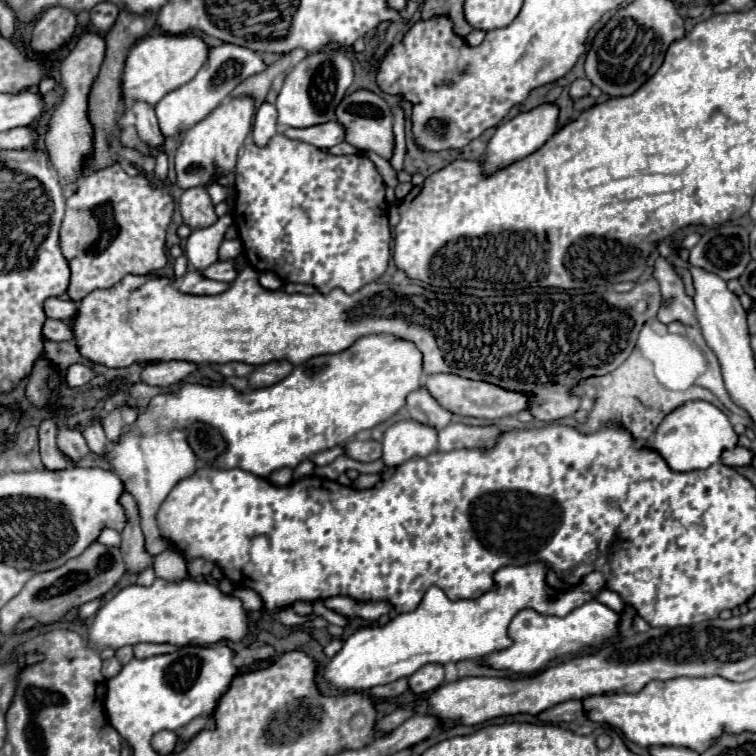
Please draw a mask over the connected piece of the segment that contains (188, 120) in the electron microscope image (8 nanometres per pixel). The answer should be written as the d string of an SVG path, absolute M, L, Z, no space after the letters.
M219 44L209 48L209 56L207 62L201 66L201 70L195 74L193 80L189 80L187 84L183 84L181 88L169 92L167 96L161 98L161 102L155 106L155 114L159 118L159 128L163 132L165 138L175 136L179 132L179 126L193 126L199 120L203 120L209 112L213 112L225 98L229 98L229 94L233 92L233 88L243 82L245 78L263 72L267 68L267 64L263 62L263 58L255 52L249 52L249 48L241 48L241 46L233 46L233 44Z

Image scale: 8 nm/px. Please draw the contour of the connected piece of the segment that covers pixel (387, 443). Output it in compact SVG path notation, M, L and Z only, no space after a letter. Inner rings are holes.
M399 420L385 430L383 456L385 466L401 466L405 460L415 456L429 456L437 450L437 430L433 426Z

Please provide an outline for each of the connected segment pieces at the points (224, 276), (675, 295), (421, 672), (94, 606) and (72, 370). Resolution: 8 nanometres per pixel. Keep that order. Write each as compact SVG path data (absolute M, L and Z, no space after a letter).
M219 260L211 264L207 270L203 270L203 276L211 280L221 280L221 282L233 282L237 278L235 260Z
M659 256L653 266L653 278L659 282L661 288L661 308L657 312L657 320L661 324L681 322L685 326L699 326L695 318L695 304L685 294L685 286L681 276L675 270L675 264Z
M425 664L413 676L407 678L409 690L417 696L433 692L435 688L439 688L443 684L443 676L445 676L445 670L441 664Z
M99 596L97 600L91 600L91 602L85 602L83 606L79 606L79 612L77 612L77 618L79 620L87 620L89 616L93 616L97 610L99 610L99 606L103 604L103 596Z
M73 364L73 366L69 366L69 370L67 370L65 382L67 382L69 386L81 386L81 384L89 382L93 376L95 376L93 368L83 366L83 364Z

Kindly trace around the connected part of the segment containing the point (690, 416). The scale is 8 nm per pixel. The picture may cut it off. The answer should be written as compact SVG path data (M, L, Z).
M687 402L675 412L671 412L655 432L655 438L647 442L649 448L655 448L675 472L705 470L711 464L721 460L721 452L737 446L737 434L729 418L709 402Z

